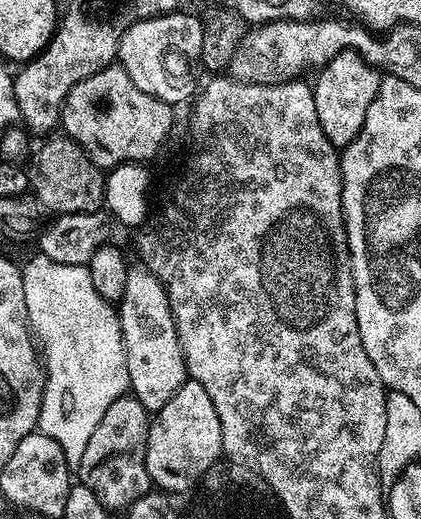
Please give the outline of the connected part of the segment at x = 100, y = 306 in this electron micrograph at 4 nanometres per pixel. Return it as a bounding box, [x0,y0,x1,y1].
[21,255,130,467]

